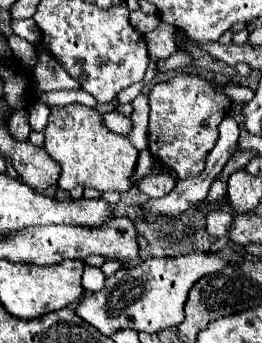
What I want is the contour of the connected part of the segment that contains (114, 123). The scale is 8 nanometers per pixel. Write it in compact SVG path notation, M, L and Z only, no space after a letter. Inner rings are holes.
M111 111L111 113L105 113L105 125L111 131L119 133L119 135L127 135L129 129L131 129L131 119L125 117L125 115L121 115L119 111Z

